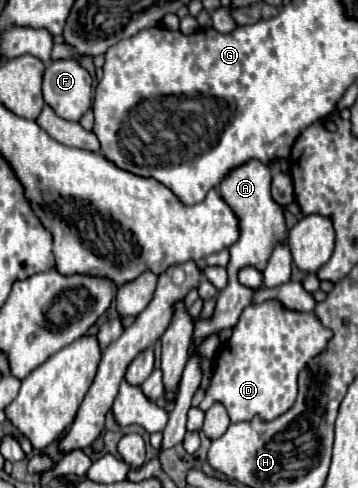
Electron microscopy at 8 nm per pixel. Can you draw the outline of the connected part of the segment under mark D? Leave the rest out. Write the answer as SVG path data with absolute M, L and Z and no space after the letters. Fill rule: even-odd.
M265 301L261 305L249 305L239 317L239 323L233 327L233 335L227 343L223 343L215 355L215 373L213 383L209 387L199 408L204 412L214 402L223 403L233 423L249 421L255 415L261 415L265 421L283 415L297 397L297 375L307 365L313 355L319 355L331 337L329 329L323 329L319 321L315 321L315 313L297 313L285 309L279 301Z

